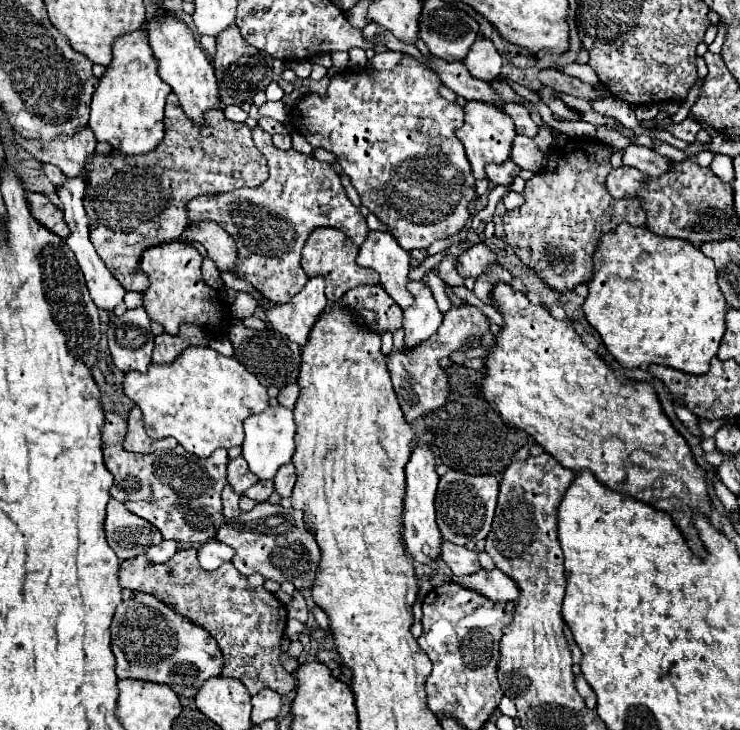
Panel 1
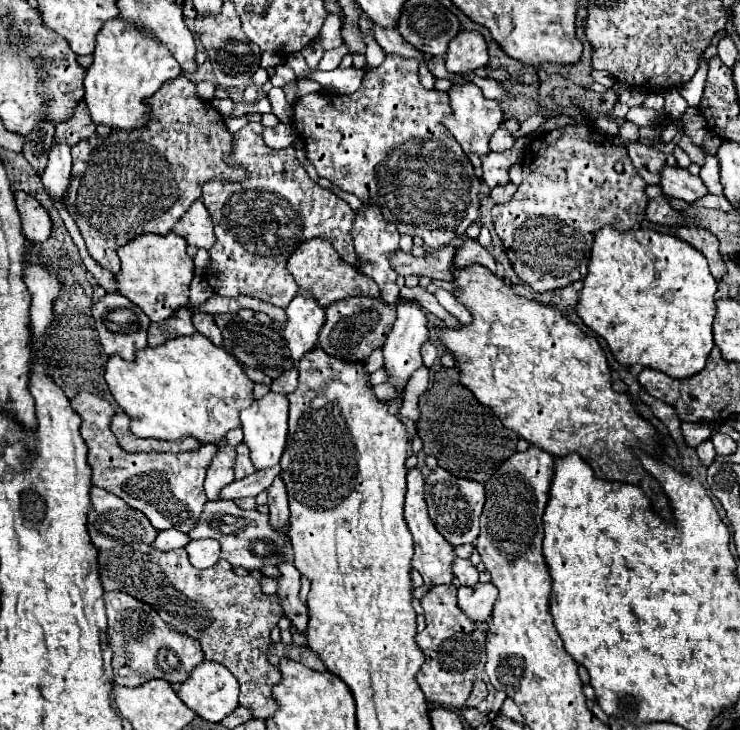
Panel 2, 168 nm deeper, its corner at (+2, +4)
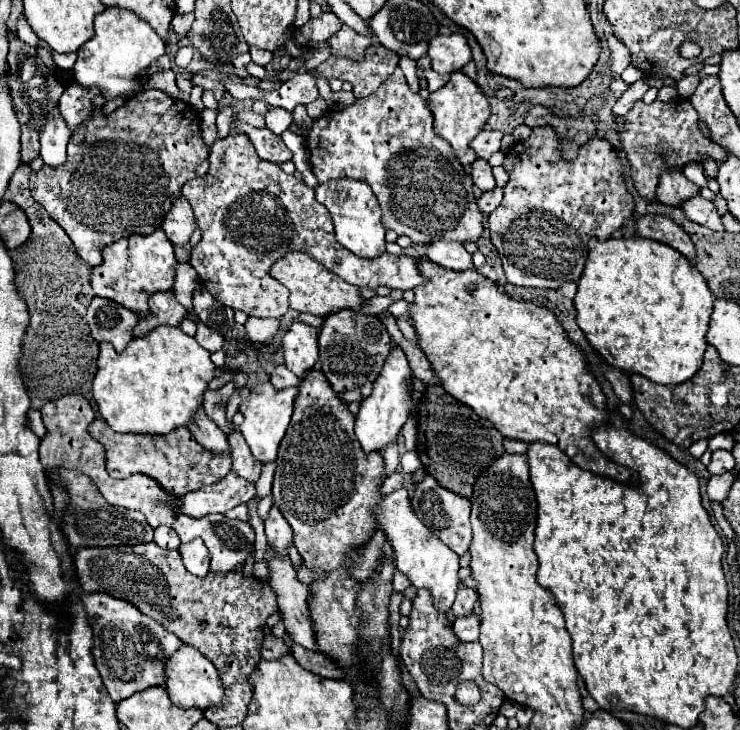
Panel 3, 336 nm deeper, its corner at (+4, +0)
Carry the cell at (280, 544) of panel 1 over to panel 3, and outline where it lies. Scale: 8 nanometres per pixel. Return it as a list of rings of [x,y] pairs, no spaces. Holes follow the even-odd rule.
[[[212,513],[208,517],[200,517],[200,519],[190,517],[190,515],[182,515],[176,521],[174,529],[180,535],[180,541],[190,541],[196,537],[204,539],[204,545],[210,551],[210,571],[216,575],[238,569],[242,563],[246,563],[246,559],[254,551],[254,529],[246,521],[228,519],[222,513]]]

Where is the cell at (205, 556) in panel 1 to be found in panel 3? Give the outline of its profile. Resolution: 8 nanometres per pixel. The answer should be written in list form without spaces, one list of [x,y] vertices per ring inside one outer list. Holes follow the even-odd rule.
[[[192,539],[188,543],[182,543],[178,549],[180,549],[186,569],[192,575],[204,577],[208,573],[208,549],[202,539]]]

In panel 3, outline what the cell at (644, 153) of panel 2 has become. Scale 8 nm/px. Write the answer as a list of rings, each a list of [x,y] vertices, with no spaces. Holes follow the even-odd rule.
[[[664,171],[658,179],[656,199],[666,205],[680,205],[688,195],[698,195],[698,187],[684,177],[682,171]]]

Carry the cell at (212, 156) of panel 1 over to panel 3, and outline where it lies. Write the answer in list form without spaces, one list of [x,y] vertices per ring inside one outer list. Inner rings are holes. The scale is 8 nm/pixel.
[[[148,89],[144,95],[128,99],[128,103],[118,107],[112,115],[96,111],[88,127],[80,127],[80,131],[72,133],[64,165],[56,169],[44,165],[42,171],[32,173],[32,195],[68,233],[76,253],[88,265],[98,267],[102,265],[102,247],[134,233],[154,233],[172,209],[172,203],[182,195],[182,185],[196,177],[196,167],[208,159],[208,145],[202,139],[200,123],[200,113],[192,105],[160,89]]]

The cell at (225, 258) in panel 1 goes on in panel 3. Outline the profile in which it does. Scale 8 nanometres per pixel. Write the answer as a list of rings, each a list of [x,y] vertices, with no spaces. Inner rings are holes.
[[[184,197],[176,199],[172,211],[168,213],[168,219],[164,219],[162,223],[162,229],[174,245],[186,245],[190,241],[196,229],[196,219],[190,203]]]

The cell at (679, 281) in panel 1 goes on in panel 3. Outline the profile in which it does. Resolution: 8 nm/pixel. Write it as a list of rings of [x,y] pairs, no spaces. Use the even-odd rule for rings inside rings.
[[[592,237],[588,247],[590,253],[578,281],[574,305],[576,323],[586,333],[592,347],[606,359],[608,365],[644,375],[654,383],[678,385],[694,377],[702,367],[702,357],[708,347],[706,333],[714,303],[714,297],[700,271],[680,251],[646,237],[610,237],[606,241]]]

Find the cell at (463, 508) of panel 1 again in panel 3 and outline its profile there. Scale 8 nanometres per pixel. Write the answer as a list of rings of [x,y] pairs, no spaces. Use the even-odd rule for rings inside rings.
[[[424,475],[424,481],[416,487],[414,495],[412,495],[412,505],[416,515],[420,517],[420,521],[442,541],[446,543],[454,553],[464,555],[472,543],[472,531],[470,531],[470,509],[472,503],[470,499],[456,495],[448,489],[444,489],[440,483],[436,483],[436,479],[432,475]]]

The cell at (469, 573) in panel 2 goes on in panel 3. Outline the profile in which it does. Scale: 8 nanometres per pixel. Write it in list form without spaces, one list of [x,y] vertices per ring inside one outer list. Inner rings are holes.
[[[460,583],[458,591],[456,591],[456,601],[454,601],[454,605],[452,605],[454,617],[468,615],[468,613],[474,609],[474,603],[476,603],[476,591]]]

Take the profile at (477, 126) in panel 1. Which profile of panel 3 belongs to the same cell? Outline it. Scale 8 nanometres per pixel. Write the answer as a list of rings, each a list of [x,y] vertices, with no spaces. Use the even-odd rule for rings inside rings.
[[[456,71],[456,73],[452,73],[450,81],[444,87],[430,93],[428,107],[434,115],[434,131],[454,147],[458,161],[464,167],[470,167],[476,159],[476,153],[472,151],[470,141],[484,129],[484,125],[490,117],[490,105],[486,101],[484,93],[480,91],[480,87],[472,79],[468,79],[462,71]]]

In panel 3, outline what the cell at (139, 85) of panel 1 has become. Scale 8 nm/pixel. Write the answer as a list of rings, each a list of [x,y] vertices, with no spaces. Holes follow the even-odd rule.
[[[108,7],[94,19],[94,31],[96,35],[78,51],[78,61],[72,69],[74,79],[86,89],[98,87],[106,101],[114,97],[130,99],[130,93],[144,91],[148,81],[140,75],[166,53],[164,41],[156,35],[156,31],[136,13],[116,7]]]

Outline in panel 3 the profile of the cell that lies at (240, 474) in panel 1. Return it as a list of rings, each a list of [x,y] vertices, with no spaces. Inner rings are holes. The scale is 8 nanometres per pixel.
[[[232,433],[228,435],[230,441],[230,453],[232,453],[232,473],[238,477],[244,477],[250,483],[256,483],[262,471],[260,461],[256,461],[250,453],[250,447],[246,445],[242,433]]]

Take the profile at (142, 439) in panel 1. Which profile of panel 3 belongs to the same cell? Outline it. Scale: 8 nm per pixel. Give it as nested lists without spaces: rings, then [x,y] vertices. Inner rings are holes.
[[[96,419],[88,427],[90,435],[106,447],[106,467],[114,479],[124,479],[134,473],[156,477],[156,481],[174,495],[186,495],[208,483],[216,483],[230,471],[230,453],[210,453],[196,443],[186,427],[168,435],[122,435],[108,427],[104,419]]]

